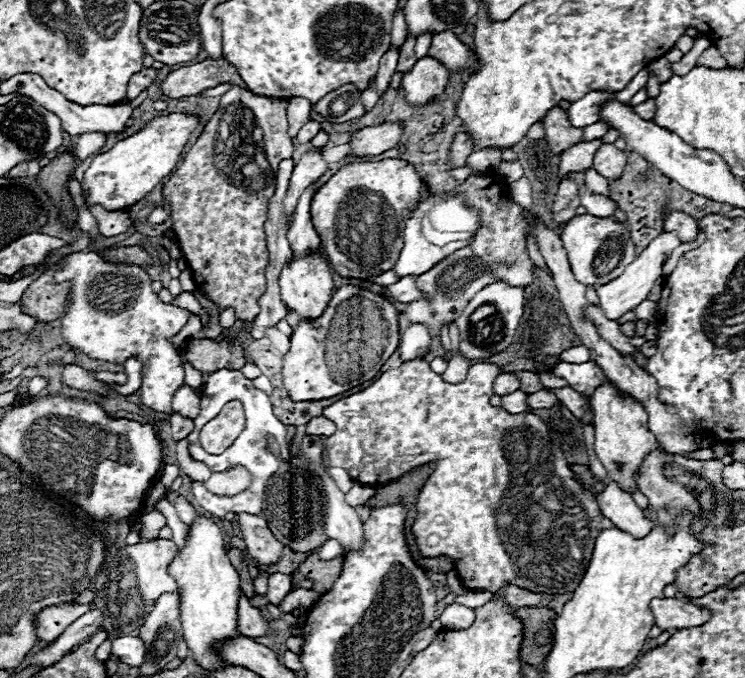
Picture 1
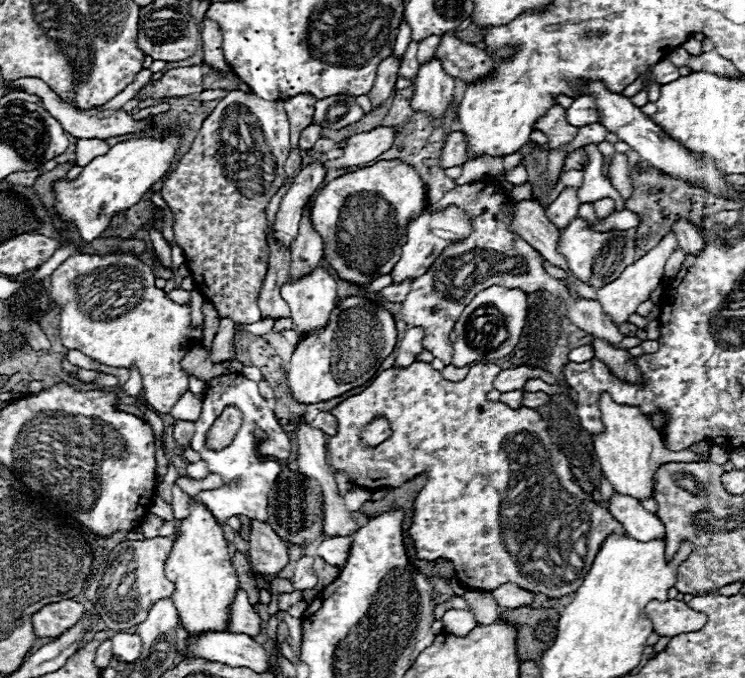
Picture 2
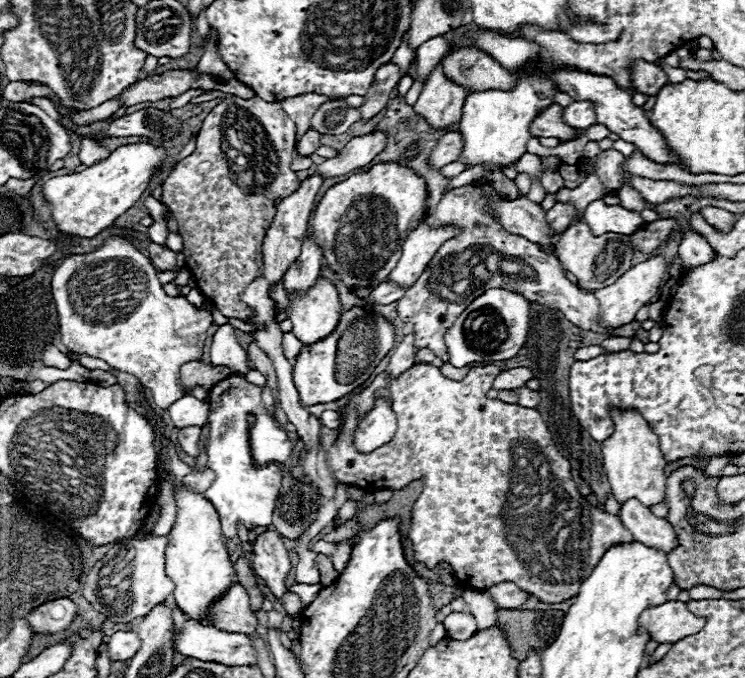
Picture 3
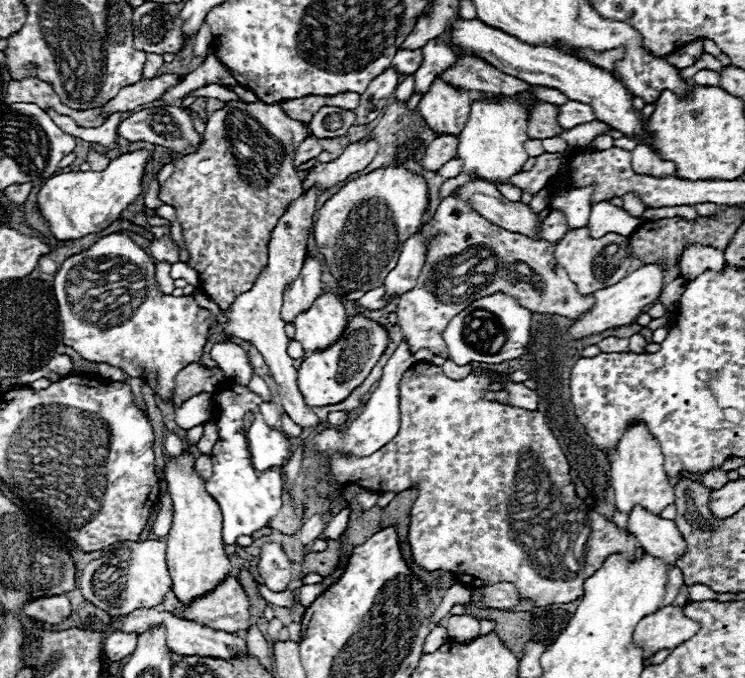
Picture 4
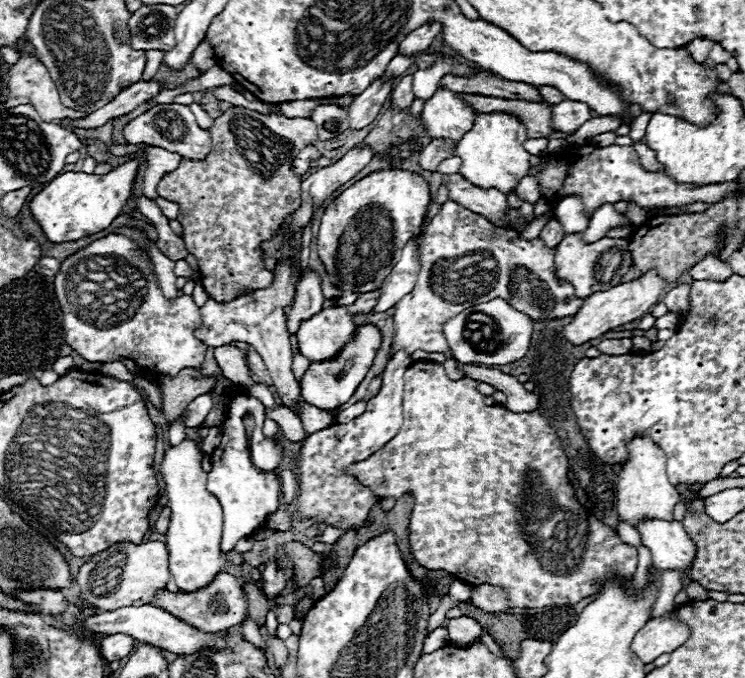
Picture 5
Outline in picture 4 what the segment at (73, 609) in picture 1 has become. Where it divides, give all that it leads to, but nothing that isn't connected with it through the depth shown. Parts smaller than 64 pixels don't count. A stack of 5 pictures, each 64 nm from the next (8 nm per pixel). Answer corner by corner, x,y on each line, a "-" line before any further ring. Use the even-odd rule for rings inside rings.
64,594
62,596
42,596
36,600
28,600
24,604
24,612
42,624
60,624
72,614
72,604

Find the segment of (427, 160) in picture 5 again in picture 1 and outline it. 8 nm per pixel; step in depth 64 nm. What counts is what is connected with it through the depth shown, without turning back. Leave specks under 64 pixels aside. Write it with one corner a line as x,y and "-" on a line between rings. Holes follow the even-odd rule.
460,132
454,136
454,142
450,146
450,166
452,168
458,168
458,166
464,166
466,158
474,152
474,142
468,134

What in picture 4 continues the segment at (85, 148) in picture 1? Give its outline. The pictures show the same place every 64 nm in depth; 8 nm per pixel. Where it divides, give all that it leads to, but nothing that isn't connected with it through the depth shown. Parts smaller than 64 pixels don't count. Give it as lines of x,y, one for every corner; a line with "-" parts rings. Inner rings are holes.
90,152
90,154
88,154
88,162
90,162
90,166
92,166
94,172
100,172
100,170
104,170
104,168
110,164
108,156
96,154
96,152

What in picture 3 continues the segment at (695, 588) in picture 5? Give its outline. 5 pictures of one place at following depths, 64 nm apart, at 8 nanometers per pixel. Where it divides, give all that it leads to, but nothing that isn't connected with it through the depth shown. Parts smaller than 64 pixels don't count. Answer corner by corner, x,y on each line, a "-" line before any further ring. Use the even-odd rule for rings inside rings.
694,586
688,590
690,592
690,600
710,600
710,598
722,598
722,590
716,590
716,588
710,588
710,586

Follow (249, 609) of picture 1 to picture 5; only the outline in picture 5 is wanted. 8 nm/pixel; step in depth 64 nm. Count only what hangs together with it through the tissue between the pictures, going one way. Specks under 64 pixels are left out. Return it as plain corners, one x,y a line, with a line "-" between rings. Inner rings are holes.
226,572
216,574
216,578
208,586
194,590
194,592
158,590
152,604
164,608
166,612
176,616
178,620
182,620
188,626
198,628
202,632
222,632
222,630
240,626
248,614
248,610
246,610
248,604
246,604
246,596
244,596
242,586
238,584
238,580
232,574
226,574

